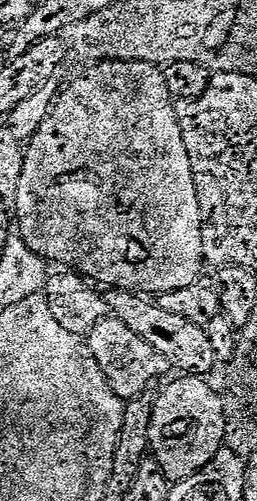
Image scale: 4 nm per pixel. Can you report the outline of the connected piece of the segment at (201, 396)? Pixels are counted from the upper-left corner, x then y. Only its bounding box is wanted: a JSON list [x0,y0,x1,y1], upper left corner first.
[149,376,225,480]

